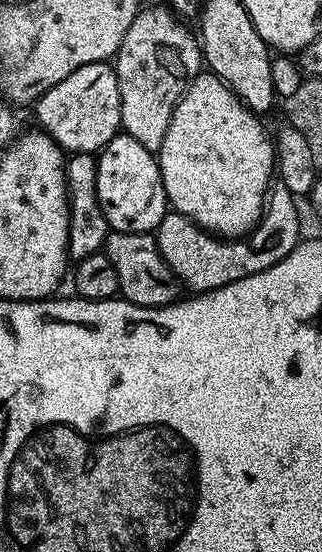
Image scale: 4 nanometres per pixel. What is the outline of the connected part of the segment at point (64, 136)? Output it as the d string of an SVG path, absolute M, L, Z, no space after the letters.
M110 61L88 63L84 67L72 71L72 75L68 75L68 79L60 79L60 83L56 83L56 87L52 87L43 97L39 97L36 108L38 108L38 117L43 123L41 126L58 145L62 146L63 150L69 151L71 154L97 154L122 129L118 72Z

